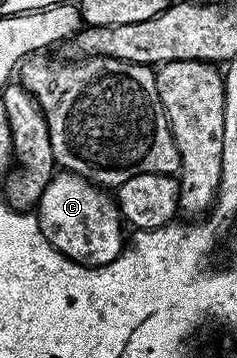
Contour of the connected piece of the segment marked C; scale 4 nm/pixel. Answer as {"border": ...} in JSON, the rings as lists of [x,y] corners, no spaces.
{"border":[[[54,172],[39,199],[35,216],[43,235],[65,257],[80,265],[106,265],[121,254],[123,218],[117,202],[104,188],[74,173]]]}

